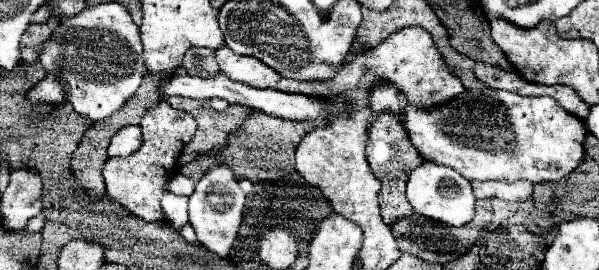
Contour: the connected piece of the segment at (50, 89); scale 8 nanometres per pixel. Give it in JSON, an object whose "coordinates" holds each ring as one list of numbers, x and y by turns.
{"coordinates":[[47,74,47,76,35,86,35,90,29,92,29,100,31,100,31,102,47,102,47,104,63,102,63,96,65,96,65,90,61,88,59,78,53,76,53,74]]}

